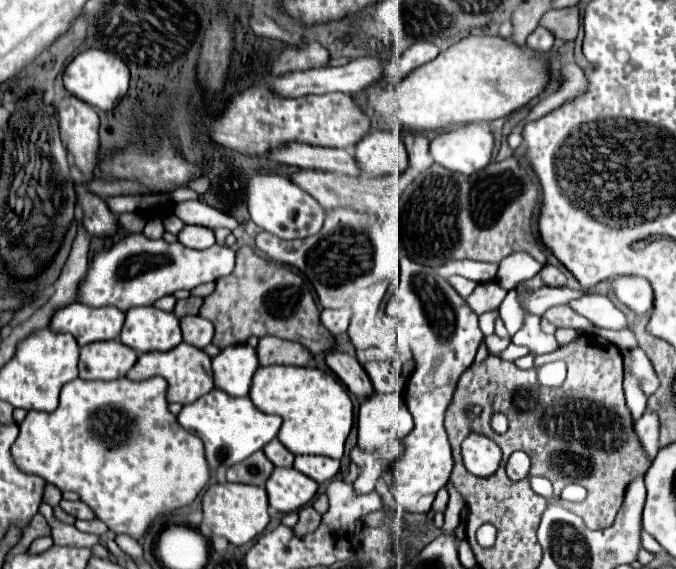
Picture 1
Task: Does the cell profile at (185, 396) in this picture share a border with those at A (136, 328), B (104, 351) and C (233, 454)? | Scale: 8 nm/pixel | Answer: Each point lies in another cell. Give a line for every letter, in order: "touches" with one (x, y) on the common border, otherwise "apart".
A: touches (161, 350)
B: touches (132, 366)
C: touches (199, 397)

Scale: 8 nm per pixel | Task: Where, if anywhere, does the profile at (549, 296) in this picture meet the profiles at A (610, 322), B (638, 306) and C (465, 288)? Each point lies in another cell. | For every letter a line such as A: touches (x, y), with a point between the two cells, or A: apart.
A: touches (576, 298)
B: apart
C: apart

